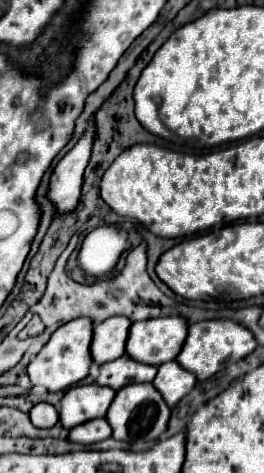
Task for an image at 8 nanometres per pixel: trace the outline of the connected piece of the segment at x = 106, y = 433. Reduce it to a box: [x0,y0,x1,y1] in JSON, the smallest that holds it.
[69,417,111,443]

